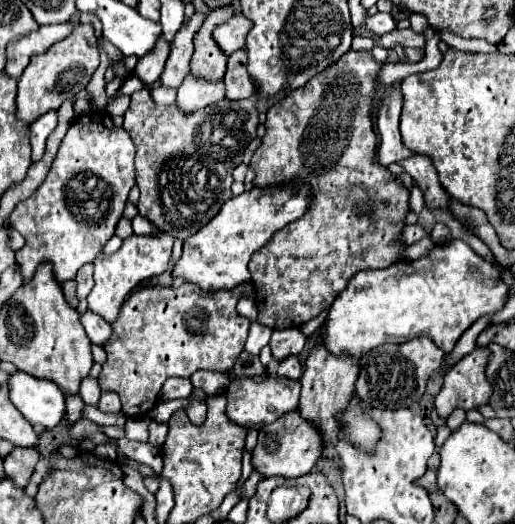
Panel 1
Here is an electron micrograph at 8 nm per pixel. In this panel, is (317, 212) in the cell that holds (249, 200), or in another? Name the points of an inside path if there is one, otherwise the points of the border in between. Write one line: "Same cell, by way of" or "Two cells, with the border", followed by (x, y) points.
Two cells, with the border (251, 256), (258, 249), (267, 245), (278, 231), (281, 231), (288, 223), (300, 219), (307, 211), (310, 196), (309, 186), (307, 184), (298, 184)

